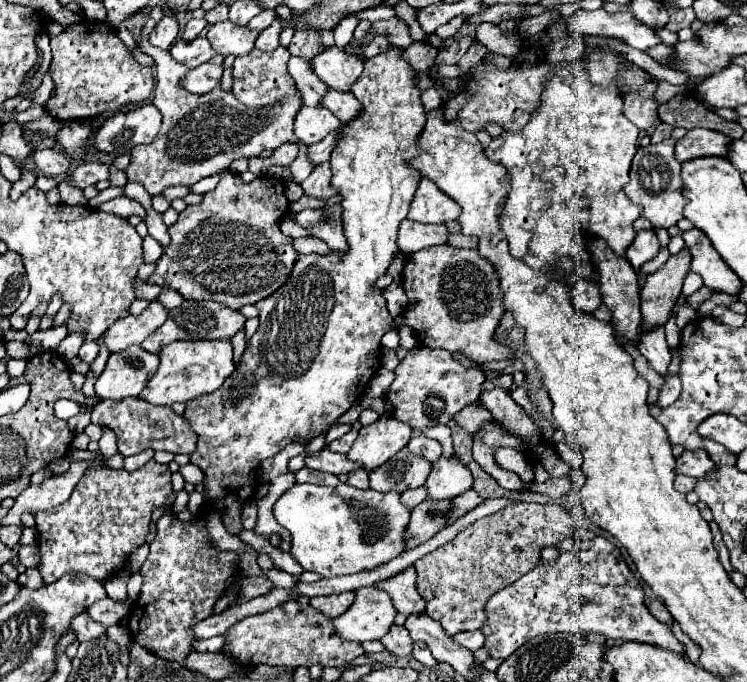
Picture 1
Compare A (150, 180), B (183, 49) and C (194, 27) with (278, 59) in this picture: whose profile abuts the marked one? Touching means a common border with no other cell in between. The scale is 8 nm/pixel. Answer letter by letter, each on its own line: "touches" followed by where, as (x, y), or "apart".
A: touches (264, 106)
B: apart
C: apart

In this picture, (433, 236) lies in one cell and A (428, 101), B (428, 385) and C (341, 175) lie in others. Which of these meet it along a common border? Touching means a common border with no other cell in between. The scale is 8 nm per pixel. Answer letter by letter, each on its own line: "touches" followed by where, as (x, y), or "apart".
A: apart
B: apart
C: touches (397, 232)

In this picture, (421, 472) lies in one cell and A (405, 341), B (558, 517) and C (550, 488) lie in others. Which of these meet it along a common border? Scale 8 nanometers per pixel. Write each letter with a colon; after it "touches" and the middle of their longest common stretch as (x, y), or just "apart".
A: apart
B: apart
C: apart

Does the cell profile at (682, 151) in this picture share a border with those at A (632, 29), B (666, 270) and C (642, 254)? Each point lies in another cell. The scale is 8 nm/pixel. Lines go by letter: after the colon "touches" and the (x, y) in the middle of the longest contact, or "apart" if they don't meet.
A: apart
B: apart
C: apart

